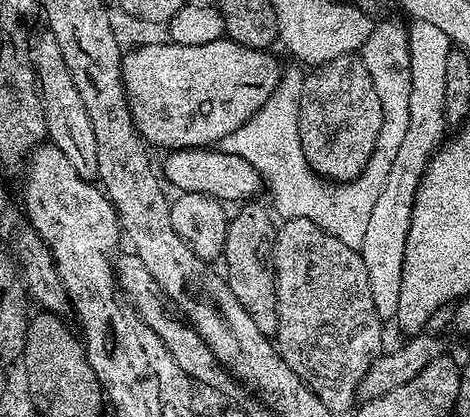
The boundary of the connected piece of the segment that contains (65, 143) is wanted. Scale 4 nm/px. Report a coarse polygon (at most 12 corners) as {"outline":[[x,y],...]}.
{"outline":[[51,31],[29,42],[50,145],[98,179],[93,120]]}

